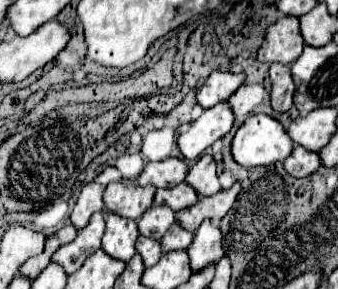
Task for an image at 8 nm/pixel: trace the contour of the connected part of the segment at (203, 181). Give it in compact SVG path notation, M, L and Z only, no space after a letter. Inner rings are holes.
M203 155L201 159L197 159L189 173L187 173L187 183L201 195L201 197L209 197L221 191L219 179L217 179L217 163L213 159L213 155Z

